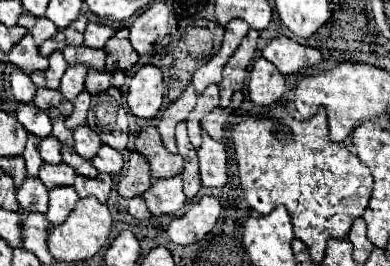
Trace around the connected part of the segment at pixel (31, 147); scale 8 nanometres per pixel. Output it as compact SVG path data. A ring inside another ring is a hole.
M30 134L28 136L28 142L26 142L26 150L22 154L24 160L26 160L26 172L28 172L30 178L38 178L38 170L42 166L38 144L40 144L40 140L38 138L32 138L32 134Z

